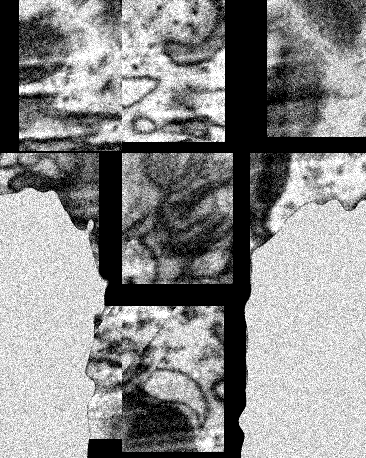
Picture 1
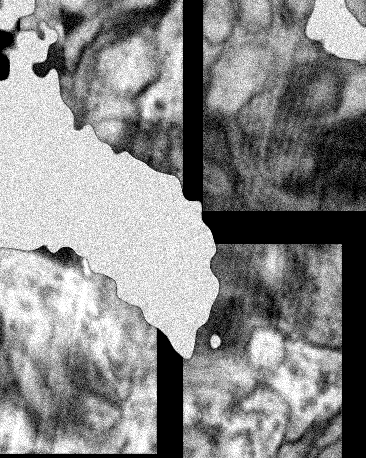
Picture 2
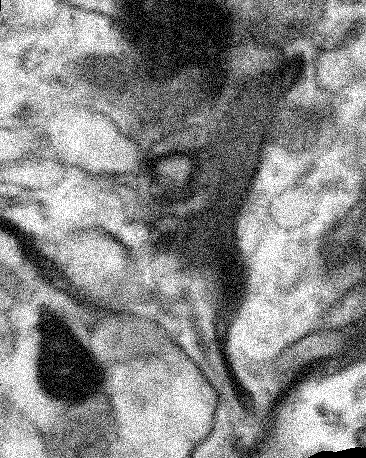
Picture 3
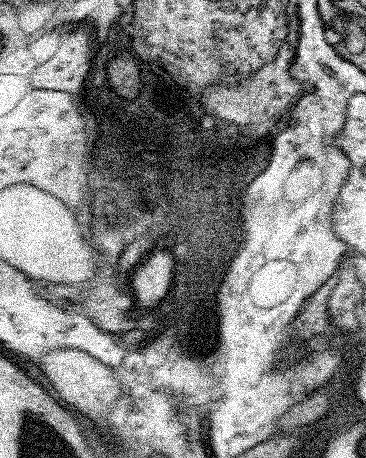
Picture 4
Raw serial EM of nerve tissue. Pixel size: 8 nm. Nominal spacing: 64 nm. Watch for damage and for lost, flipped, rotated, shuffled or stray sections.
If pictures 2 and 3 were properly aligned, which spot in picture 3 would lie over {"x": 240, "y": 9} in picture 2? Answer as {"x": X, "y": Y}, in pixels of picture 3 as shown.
{"x": 27, "y": 153}

